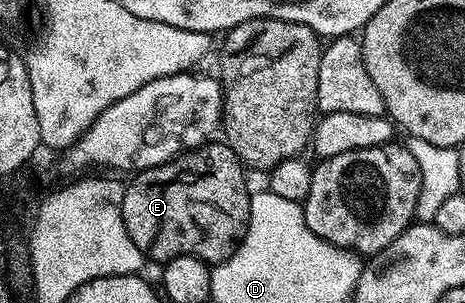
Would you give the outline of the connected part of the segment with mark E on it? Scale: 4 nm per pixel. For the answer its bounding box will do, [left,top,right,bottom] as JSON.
[122,143,251,263]

